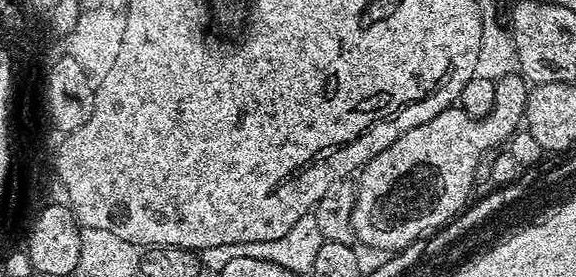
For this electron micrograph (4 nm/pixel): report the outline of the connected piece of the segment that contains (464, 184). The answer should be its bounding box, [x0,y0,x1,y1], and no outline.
[352,73,529,253]

